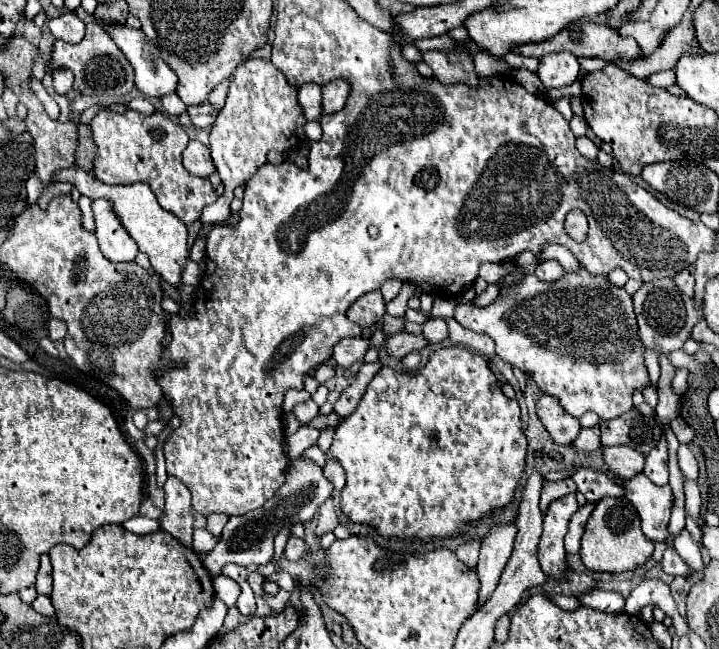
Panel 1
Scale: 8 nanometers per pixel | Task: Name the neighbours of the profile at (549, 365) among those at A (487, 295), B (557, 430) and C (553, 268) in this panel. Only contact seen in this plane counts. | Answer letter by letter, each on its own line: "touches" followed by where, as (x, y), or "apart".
A: touches (489, 303)
B: touches (560, 405)
C: touches (548, 281)

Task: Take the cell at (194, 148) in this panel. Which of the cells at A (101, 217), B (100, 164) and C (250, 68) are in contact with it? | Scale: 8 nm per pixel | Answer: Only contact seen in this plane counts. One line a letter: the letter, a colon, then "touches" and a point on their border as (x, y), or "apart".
A: apart
B: touches (182, 162)
C: touches (212, 158)

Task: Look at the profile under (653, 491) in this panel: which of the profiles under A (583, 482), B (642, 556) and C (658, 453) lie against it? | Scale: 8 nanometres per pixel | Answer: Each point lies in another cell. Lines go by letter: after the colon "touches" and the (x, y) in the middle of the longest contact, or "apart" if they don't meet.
A: touches (623, 489)
B: touches (639, 519)
C: touches (653, 481)

